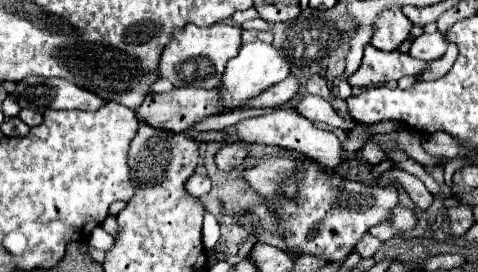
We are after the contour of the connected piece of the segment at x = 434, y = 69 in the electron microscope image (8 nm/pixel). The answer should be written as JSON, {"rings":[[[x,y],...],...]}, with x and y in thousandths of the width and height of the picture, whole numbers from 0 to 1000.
{"rings":[[[941,154],[941,162],[937,162],[933,199],[929,199],[925,213],[916,213],[916,221],[900,228],[900,235],[895,235],[895,250],[891,250],[891,265],[883,265],[874,287],[879,287],[879,294],[908,294],[908,287],[929,279],[929,272],[946,250],[946,235],[950,235],[954,206],[958,206],[958,176],[954,176],[954,162],[946,162],[946,154]]]}

